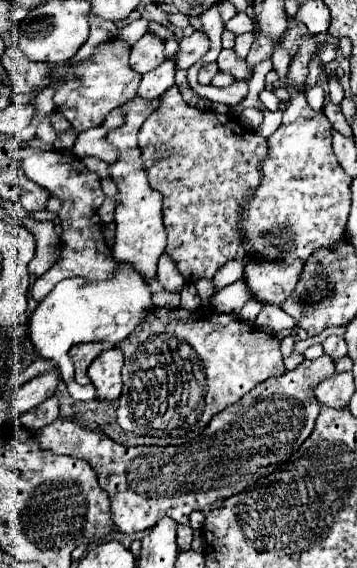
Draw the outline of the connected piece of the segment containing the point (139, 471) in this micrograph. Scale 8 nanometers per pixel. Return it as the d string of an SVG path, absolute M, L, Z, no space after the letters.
M327 355L315 361L303 361L293 371L287 371L285 375L277 379L267 379L265 383L251 389L237 403L217 413L199 437L195 437L193 441L185 445L177 445L177 447L173 445L169 447L125 447L109 439L103 431L91 431L63 417L39 429L37 439L43 449L49 449L53 453L73 455L73 457L79 457L91 463L91 467L95 469L99 477L99 485L107 491L111 499L113 523L121 533L131 535L137 531L151 529L165 515L175 519L179 525L189 525L189 515L193 511L199 511L205 505L211 505L215 501L223 501L235 493L241 493L243 489L251 487L265 475L271 475L273 469L285 463L303 445L303 441L313 433L315 419L319 415L319 403L315 399L313 389L315 385L319 385L319 381L331 377L333 373L335 373L335 363Z

